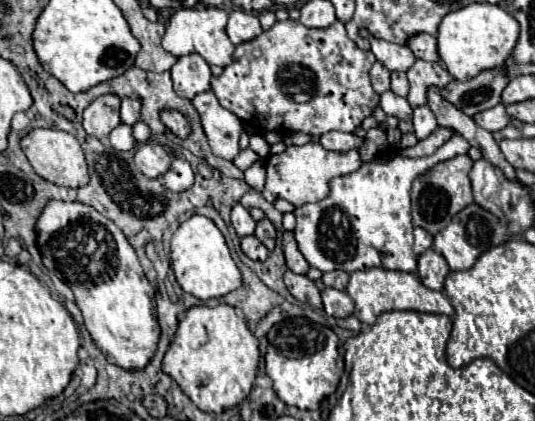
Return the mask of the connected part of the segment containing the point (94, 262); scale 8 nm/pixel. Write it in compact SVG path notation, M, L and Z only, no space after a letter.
M48 201L36 221L36 243L42 253L42 263L58 279L62 279L76 297L76 305L84 317L84 325L106 359L122 369L144 369L154 355L160 339L160 325L156 319L154 287L146 279L142 265L126 241L124 233L94 207L80 201Z

